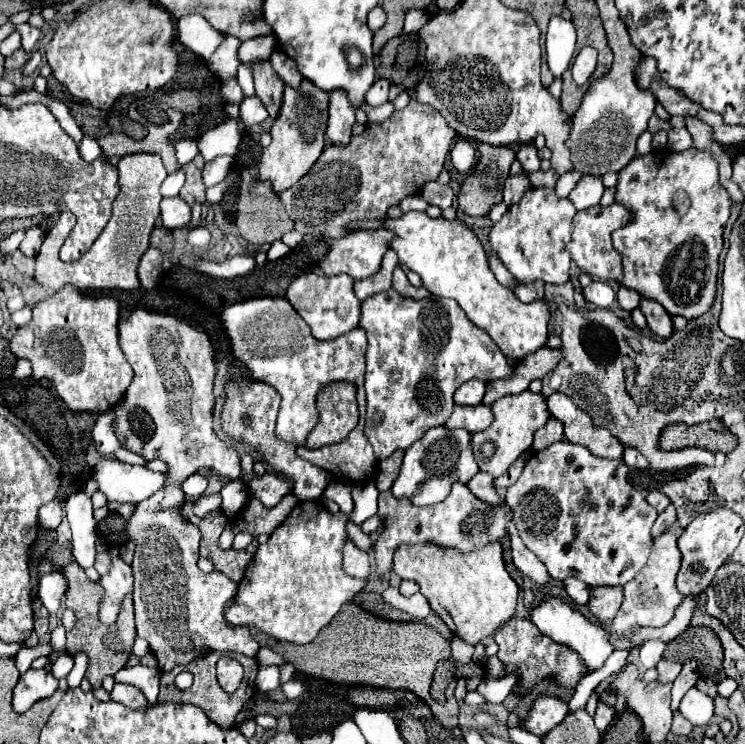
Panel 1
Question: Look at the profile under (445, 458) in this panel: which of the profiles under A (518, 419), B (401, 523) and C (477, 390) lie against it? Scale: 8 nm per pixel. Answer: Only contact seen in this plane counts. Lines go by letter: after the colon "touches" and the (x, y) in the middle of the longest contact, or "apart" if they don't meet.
A: touches (473, 453)
B: touches (427, 505)
C: apart

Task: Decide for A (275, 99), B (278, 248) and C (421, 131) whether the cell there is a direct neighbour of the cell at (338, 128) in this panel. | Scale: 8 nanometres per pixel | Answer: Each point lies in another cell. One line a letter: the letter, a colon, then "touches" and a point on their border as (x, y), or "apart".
A: apart
B: apart
C: touches (340, 146)

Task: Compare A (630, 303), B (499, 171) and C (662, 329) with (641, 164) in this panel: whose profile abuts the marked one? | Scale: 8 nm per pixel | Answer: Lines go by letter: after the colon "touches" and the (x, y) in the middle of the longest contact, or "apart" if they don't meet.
A: touches (631, 288)
B: apart
C: touches (657, 302)

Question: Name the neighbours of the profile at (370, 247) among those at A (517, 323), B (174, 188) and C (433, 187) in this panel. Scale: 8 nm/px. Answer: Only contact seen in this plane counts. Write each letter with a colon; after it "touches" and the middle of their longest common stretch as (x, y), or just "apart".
A: touches (392, 233)
B: apart
C: apart

